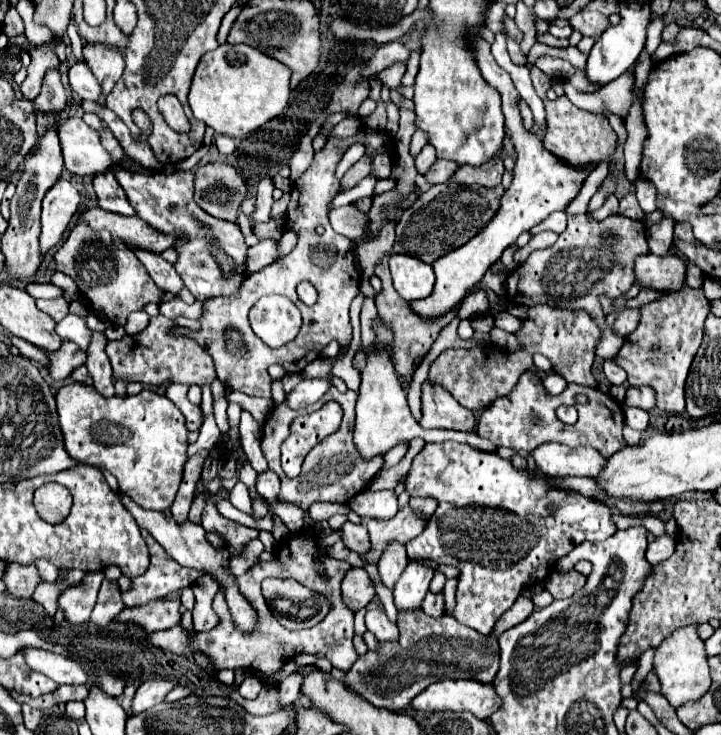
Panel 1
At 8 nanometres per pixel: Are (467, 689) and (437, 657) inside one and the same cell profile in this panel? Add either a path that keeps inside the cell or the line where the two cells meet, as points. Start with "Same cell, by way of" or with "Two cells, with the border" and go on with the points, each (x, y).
Two cells, with the border (409, 707), (416, 695), (424, 692), (424, 689), (427, 689), (433, 682), (439, 680), (447, 678), (453, 680), (473, 679), (485, 684), (492, 684)

